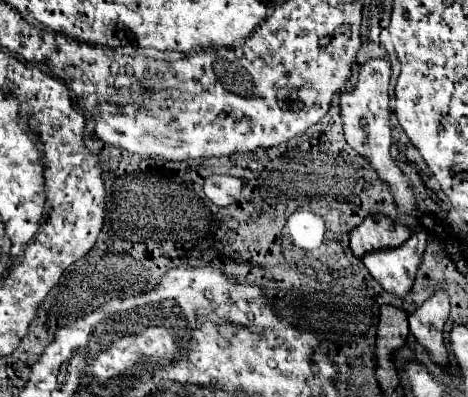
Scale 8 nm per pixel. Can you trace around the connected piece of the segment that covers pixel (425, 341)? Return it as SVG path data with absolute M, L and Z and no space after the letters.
M438 291L422 307L418 307L416 313L408 317L410 333L430 353L430 359L444 367L450 365L448 351L446 351L444 337L442 337L448 313L450 313L448 295L444 291Z

